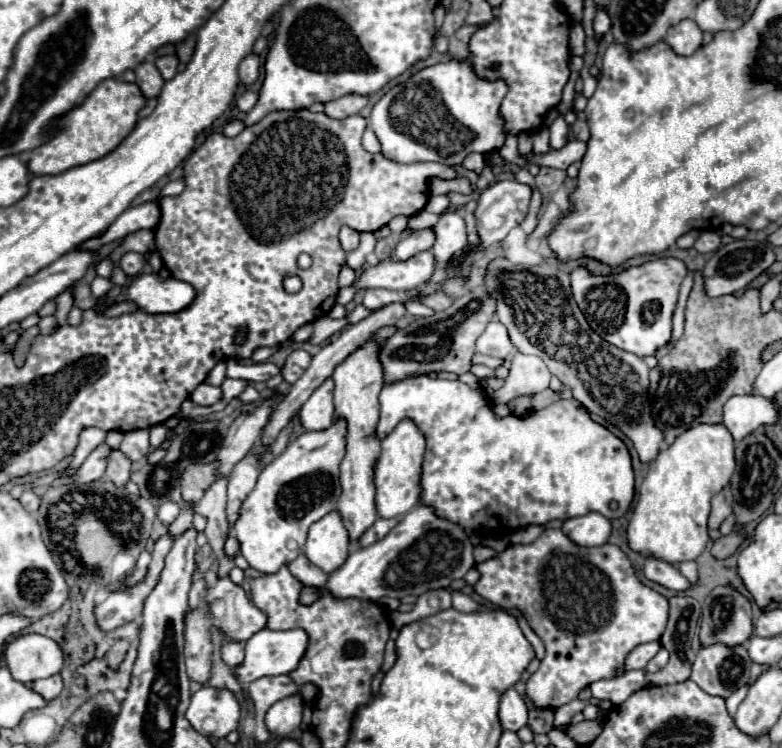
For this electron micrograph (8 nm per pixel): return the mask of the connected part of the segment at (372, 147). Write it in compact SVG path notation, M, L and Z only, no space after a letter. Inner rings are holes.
M367 128L365 134L363 134L363 148L365 148L367 152L373 152L373 154L381 152L381 144L379 144L379 140L377 140L377 136L373 134L371 128Z

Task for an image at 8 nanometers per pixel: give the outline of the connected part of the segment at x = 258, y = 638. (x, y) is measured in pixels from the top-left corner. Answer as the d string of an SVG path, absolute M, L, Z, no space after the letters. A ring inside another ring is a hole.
M263 630L251 636L245 644L245 660L243 664L233 668L233 676L241 684L249 684L261 676L279 676L279 674L289 674L291 670L297 668L299 660L303 658L307 650L307 634L303 630L285 630L285 632L275 632L275 630Z

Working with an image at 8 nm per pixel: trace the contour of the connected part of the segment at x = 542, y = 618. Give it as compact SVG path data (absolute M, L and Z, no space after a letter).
M547 528L535 542L511 544L495 558L475 564L475 570L479 572L479 580L473 590L495 606L517 608L545 644L545 658L525 686L525 696L535 708L557 710L559 706L575 700L585 686L603 678L613 678L625 656L643 642L659 640L667 624L667 598L641 584L635 578L633 566L625 552L613 544L583 548L573 544L563 530Z

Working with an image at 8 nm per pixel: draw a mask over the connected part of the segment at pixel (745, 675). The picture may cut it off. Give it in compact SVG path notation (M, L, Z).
M715 644L715 646L709 646L709 648L701 648L697 652L697 660L693 664L691 680L699 688L703 688L703 692L707 692L709 696L729 698L737 688L751 684L749 668L751 668L751 658L749 658L745 646L729 648L729 646L723 646L723 644Z

